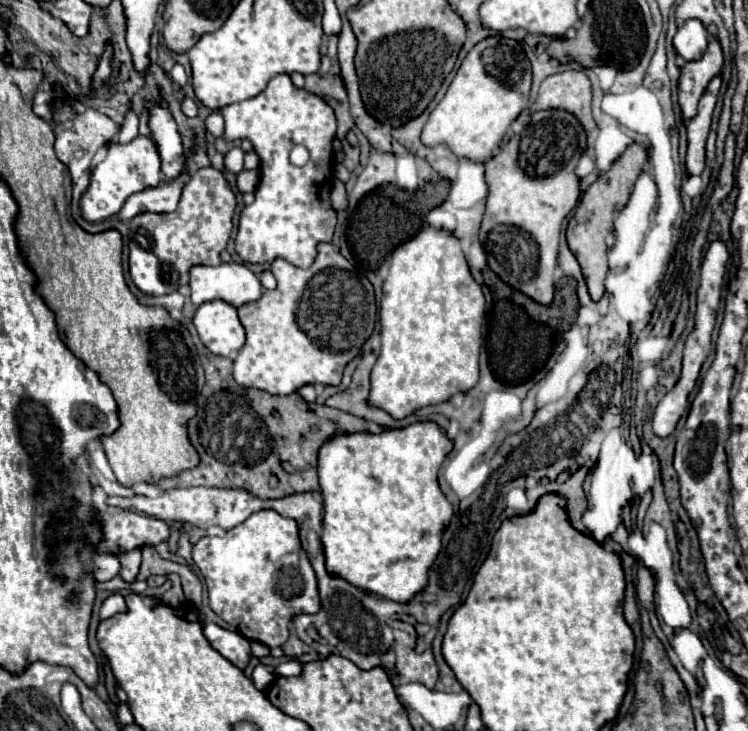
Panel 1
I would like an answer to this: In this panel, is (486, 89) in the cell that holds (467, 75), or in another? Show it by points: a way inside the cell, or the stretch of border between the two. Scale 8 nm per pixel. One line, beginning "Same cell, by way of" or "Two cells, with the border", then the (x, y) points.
Same cell, by way of (479, 79)

